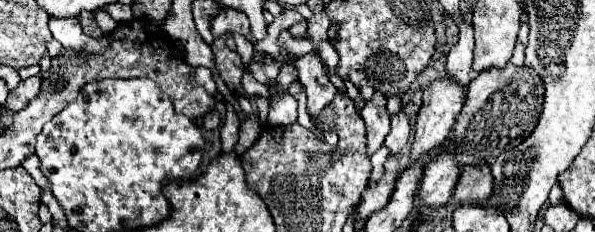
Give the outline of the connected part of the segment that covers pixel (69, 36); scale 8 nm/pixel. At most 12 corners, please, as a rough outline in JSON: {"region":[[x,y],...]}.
{"region":[[49,17],[51,35],[65,49],[99,53],[105,39],[83,33],[77,17]]}

